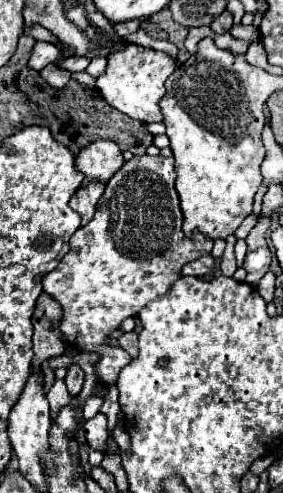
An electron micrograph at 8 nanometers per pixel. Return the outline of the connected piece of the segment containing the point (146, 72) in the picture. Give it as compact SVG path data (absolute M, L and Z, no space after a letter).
M128 46L108 56L106 72L96 80L96 88L106 98L106 102L110 102L110 106L128 114L130 118L140 122L164 122L160 100L166 94L164 82L172 72L174 72L174 58L170 58L166 52Z

